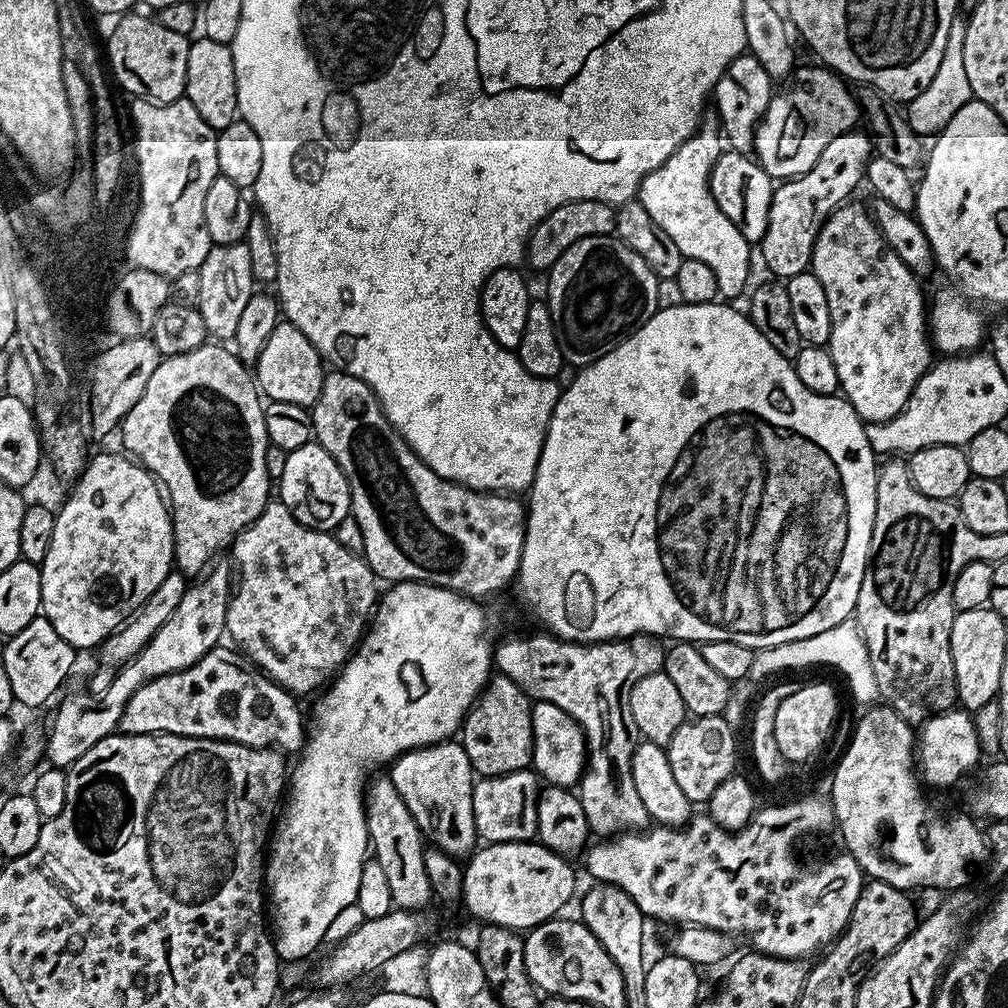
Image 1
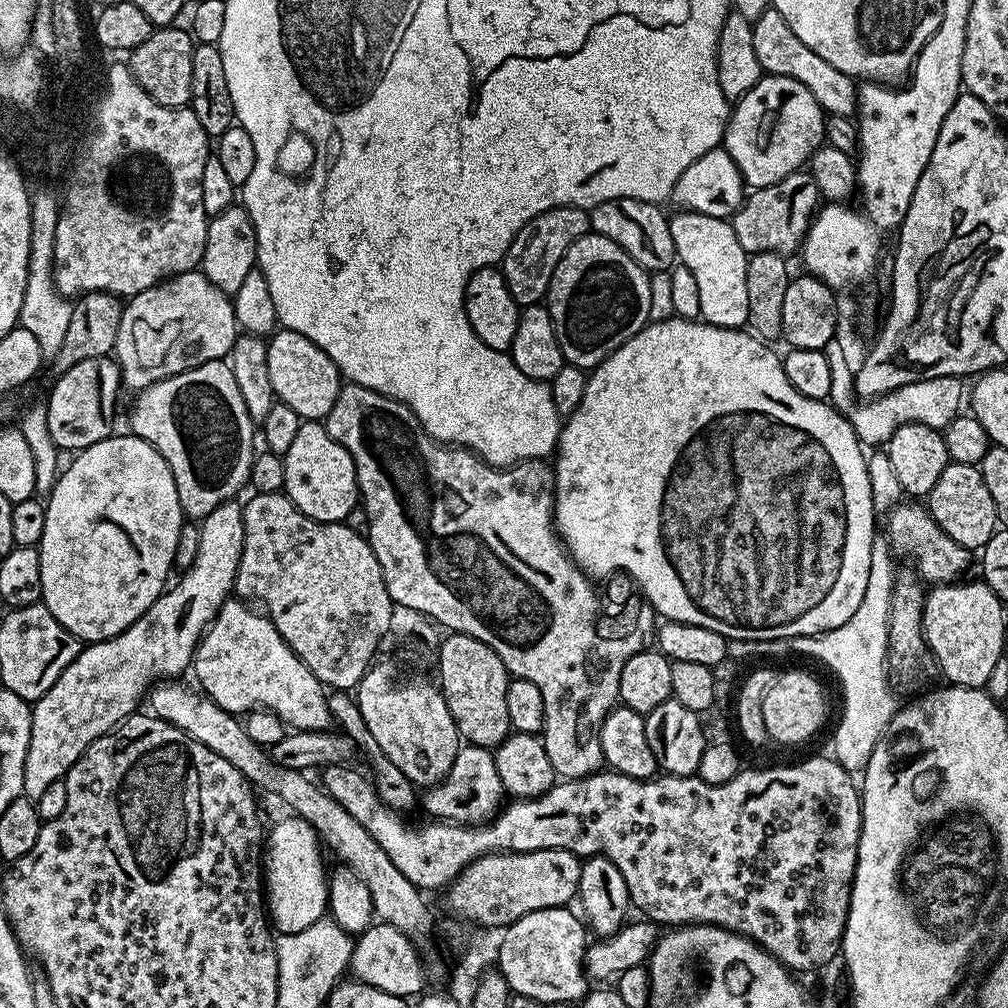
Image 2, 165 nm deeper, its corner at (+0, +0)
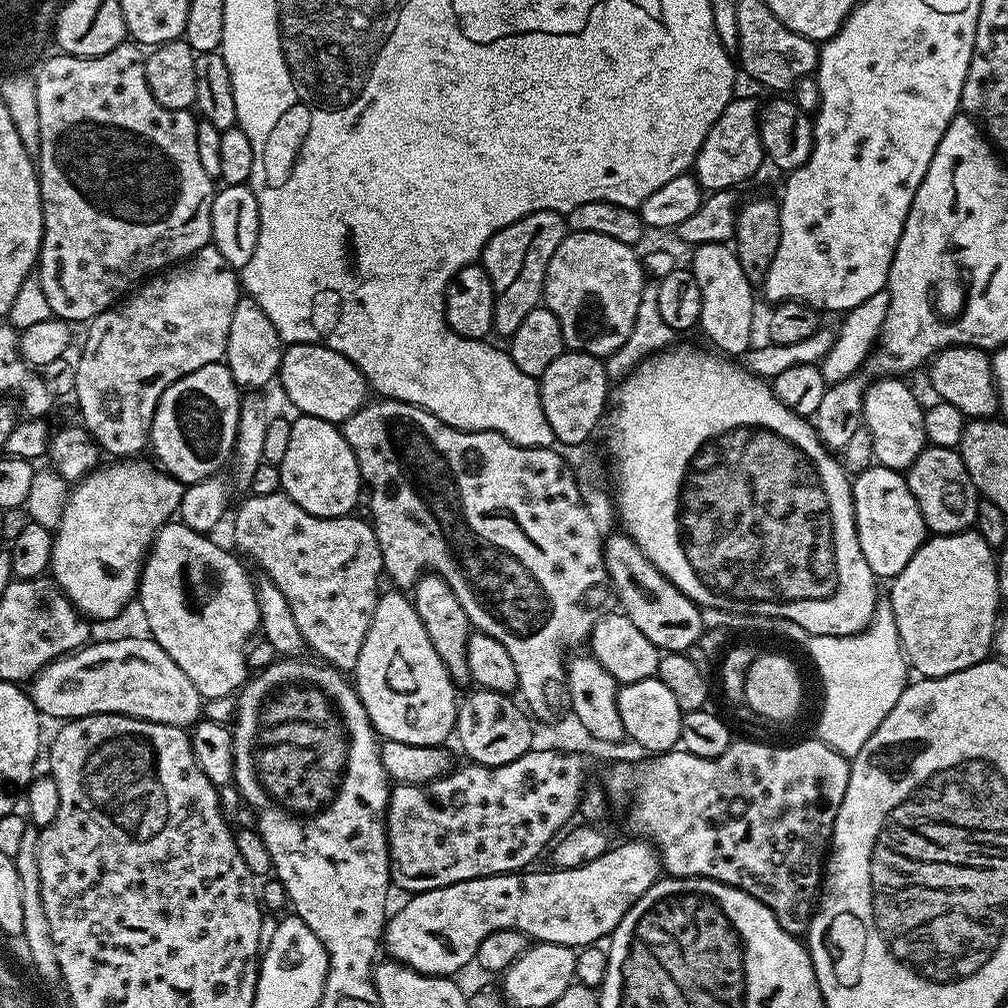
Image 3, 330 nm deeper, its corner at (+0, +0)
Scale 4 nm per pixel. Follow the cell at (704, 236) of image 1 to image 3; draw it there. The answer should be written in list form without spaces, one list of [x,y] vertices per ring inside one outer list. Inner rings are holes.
[[[697,244],[690,261],[694,278],[698,278],[698,286],[702,290],[702,314],[699,331],[708,335],[711,347],[720,354],[740,352],[744,354],[753,347],[752,315],[756,312],[756,304],[752,301],[754,286],[743,273],[735,251],[728,244]]]

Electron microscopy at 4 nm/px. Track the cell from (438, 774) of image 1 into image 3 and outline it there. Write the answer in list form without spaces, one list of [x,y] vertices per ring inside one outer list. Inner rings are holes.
[[[385,591],[376,603],[370,630],[366,634],[366,642],[362,642],[362,654],[358,654],[354,669],[354,687],[360,701],[366,706],[366,714],[377,737],[406,742],[410,746],[440,746],[445,743],[447,736],[453,735],[456,727],[458,688],[434,644],[430,642],[413,601],[403,591],[391,591]]]

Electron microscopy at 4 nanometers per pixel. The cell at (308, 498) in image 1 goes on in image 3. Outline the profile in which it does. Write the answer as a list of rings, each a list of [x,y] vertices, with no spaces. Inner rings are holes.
[[[303,414],[297,415],[292,420],[292,429],[290,430],[290,443],[286,450],[286,455],[282,458],[282,462],[278,465],[280,469],[280,487],[284,495],[289,496],[298,506],[302,506],[302,510],[309,512],[311,516],[321,516],[322,518],[330,518],[331,516],[347,516],[353,511],[352,508],[356,504],[356,499],[359,498],[360,492],[362,496],[362,481],[360,471],[358,470],[358,462],[354,458],[354,450],[350,450],[350,446],[346,442],[343,431],[337,425],[332,424],[328,420],[322,418],[314,418]]]

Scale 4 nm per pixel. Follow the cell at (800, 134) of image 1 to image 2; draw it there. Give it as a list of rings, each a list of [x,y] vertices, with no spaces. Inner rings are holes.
[[[764,74],[741,100],[735,101],[722,147],[734,158],[734,166],[738,166],[749,189],[765,188],[801,171],[812,159],[816,149],[825,143],[825,115],[802,82]]]

